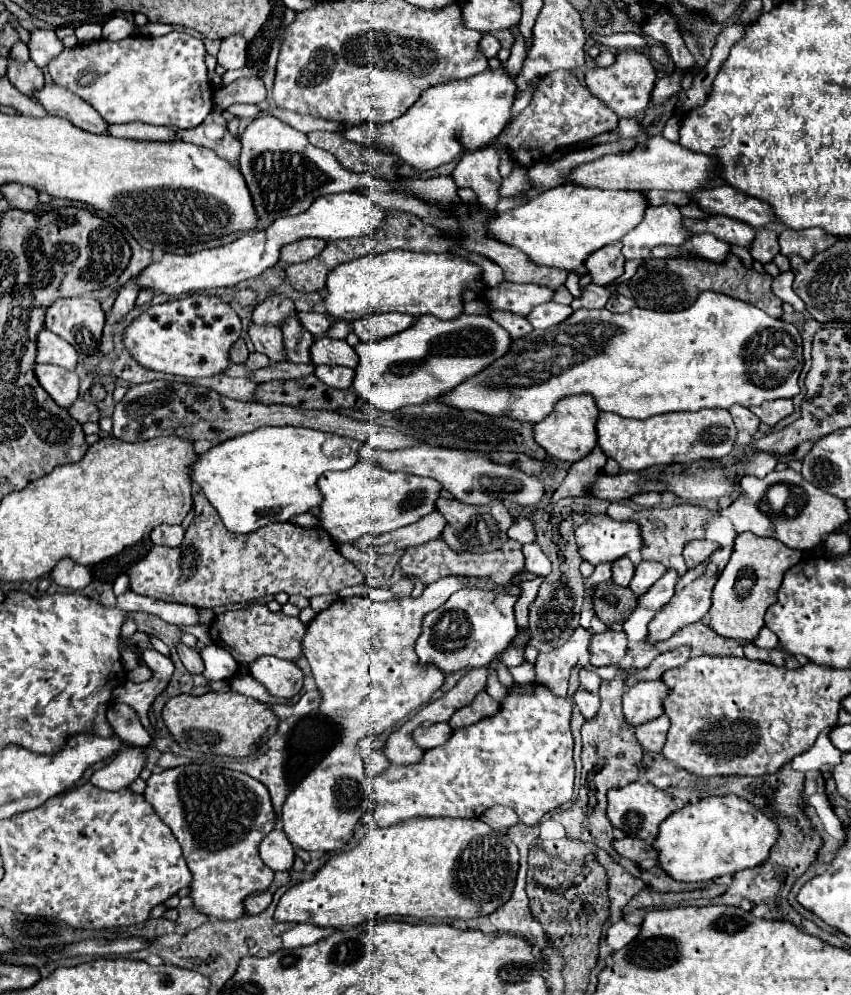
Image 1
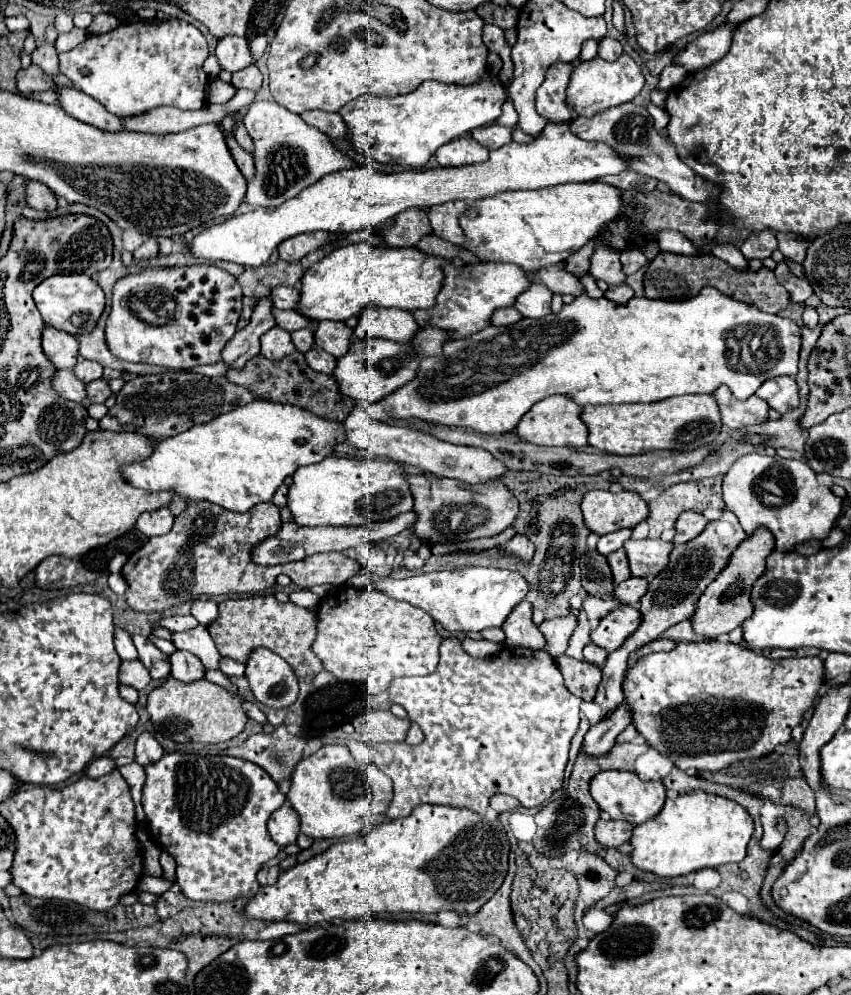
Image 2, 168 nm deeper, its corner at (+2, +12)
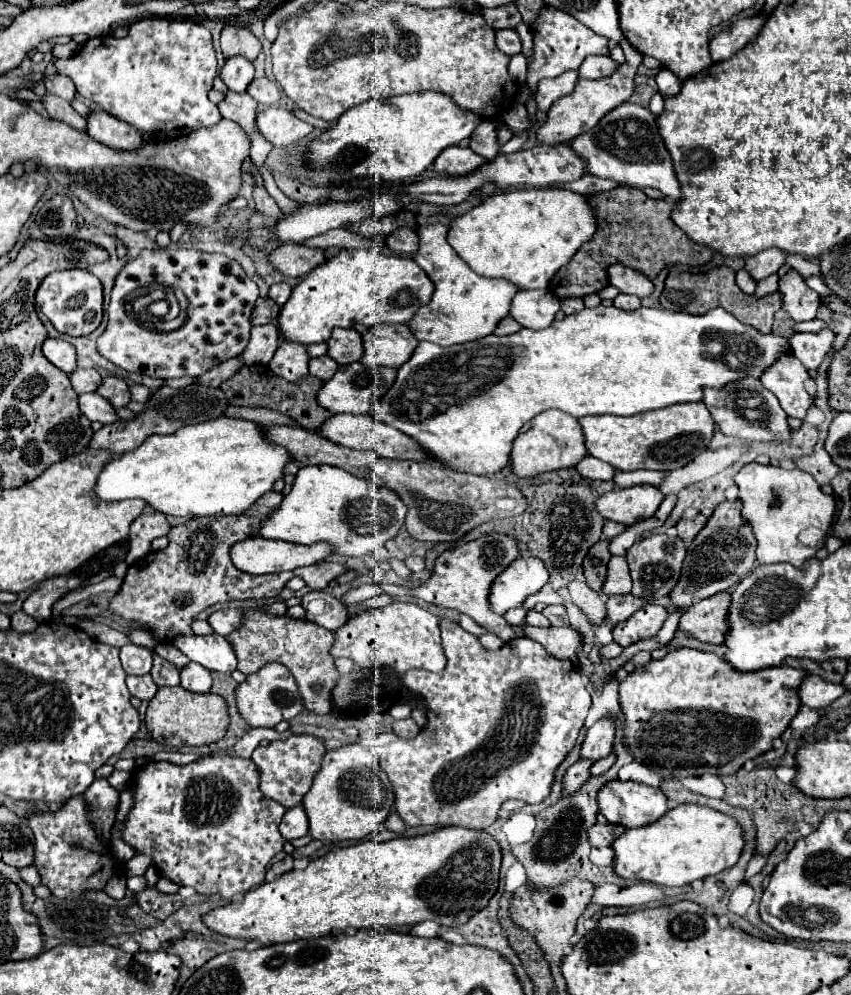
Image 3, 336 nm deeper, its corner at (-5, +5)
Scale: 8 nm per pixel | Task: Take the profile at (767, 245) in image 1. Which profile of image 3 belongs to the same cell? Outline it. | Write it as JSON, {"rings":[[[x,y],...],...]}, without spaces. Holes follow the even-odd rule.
{"rings":[[[766,249],[762,253],[758,253],[756,257],[746,257],[746,265],[744,269],[748,271],[748,275],[754,281],[766,279],[768,275],[776,273],[782,265],[784,265],[784,253],[780,249]]]}

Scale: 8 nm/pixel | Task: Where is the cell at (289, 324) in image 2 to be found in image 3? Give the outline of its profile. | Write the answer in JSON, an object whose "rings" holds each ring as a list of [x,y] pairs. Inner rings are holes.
{"rings":[[[274,323],[252,327],[250,343],[242,351],[240,359],[244,365],[252,365],[252,363],[268,365],[268,361],[274,357],[274,351],[278,345],[280,345],[280,333]]]}

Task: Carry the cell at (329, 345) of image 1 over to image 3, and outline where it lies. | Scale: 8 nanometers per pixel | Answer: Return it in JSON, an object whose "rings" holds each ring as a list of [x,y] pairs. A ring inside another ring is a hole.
{"rings":[[[334,329],[330,339],[328,339],[328,355],[334,357],[336,363],[346,365],[354,363],[362,357],[364,347],[362,347],[362,337],[356,329]]]}

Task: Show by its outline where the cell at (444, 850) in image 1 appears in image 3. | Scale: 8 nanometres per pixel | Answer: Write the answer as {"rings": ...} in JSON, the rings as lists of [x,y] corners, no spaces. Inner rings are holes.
{"rings":[[[444,827],[444,829],[436,829],[434,833],[428,835],[420,835],[420,837],[398,837],[392,841],[384,841],[384,843],[376,843],[376,841],[366,841],[366,843],[358,843],[352,847],[342,847],[342,849],[332,849],[330,853],[326,853],[324,857],[318,857],[314,861],[308,863],[306,869],[292,869],[280,877],[276,877],[270,883],[262,883],[250,891],[246,891],[246,895],[238,901],[230,901],[222,907],[216,907],[208,913],[202,915],[202,921],[206,923],[208,929],[216,931],[216,933],[224,933],[226,937],[236,937],[236,939],[246,939],[246,941],[260,941],[262,945],[270,945],[270,943],[288,943],[288,941],[298,941],[298,939],[318,939],[324,937],[332,931],[344,931],[348,927],[352,929],[373,929],[378,933],[386,933],[390,928],[396,925],[416,925],[420,921],[436,921],[440,925],[462,925],[466,923],[474,913],[478,913],[478,909],[484,909],[484,905],[488,905],[488,899],[496,893],[498,889],[498,869],[500,869],[500,847],[498,843],[484,831],[474,831],[474,829],[464,829],[464,827]]]}

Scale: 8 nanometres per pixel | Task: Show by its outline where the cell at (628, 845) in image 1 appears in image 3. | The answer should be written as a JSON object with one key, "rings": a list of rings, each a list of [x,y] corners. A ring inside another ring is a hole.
{"rings":[[[596,823],[588,829],[588,841],[592,847],[610,847],[610,841],[614,841],[614,837],[618,837],[622,833],[620,827],[612,825],[612,823]]]}

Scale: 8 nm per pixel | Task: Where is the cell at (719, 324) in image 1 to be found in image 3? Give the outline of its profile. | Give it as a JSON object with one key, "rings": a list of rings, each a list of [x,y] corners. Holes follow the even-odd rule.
{"rings":[[[598,305],[594,309],[582,309],[580,313],[574,315],[566,315],[562,321],[554,323],[556,327],[546,327],[542,331],[532,331],[532,329],[520,329],[514,335],[508,337],[498,337],[498,335],[490,335],[484,337],[482,341],[472,341],[472,343],[462,343],[462,345],[454,345],[454,347],[438,347],[434,343],[420,343],[412,357],[398,367],[398,375],[394,385],[386,391],[386,395],[378,401],[374,401],[372,405],[372,419],[378,423],[386,423],[392,425],[394,429],[406,433],[408,437],[412,437],[434,461],[438,461],[444,467],[450,467],[454,471],[460,473],[472,473],[472,475],[494,475],[500,469],[504,469],[510,461],[510,445],[514,441],[514,437],[518,435],[520,427],[530,421],[532,417],[536,417],[542,411],[548,409],[560,409],[564,413],[570,413],[572,417],[580,419],[584,415],[636,415],[642,411],[652,411],[658,407],[668,407],[668,405],[676,405],[676,403],[686,403],[686,401],[702,401],[702,389],[704,387],[722,387],[728,381],[736,381],[742,379],[750,373],[750,377],[760,377],[762,369],[766,369],[766,365],[770,365],[770,361],[774,361],[774,357],[778,357],[778,353],[782,353],[782,349],[790,349],[788,337],[782,335],[762,335],[756,329],[750,329],[746,325],[742,325],[734,315],[726,313],[722,307],[712,309],[706,315],[688,315],[688,313],[674,313],[674,311],[666,311],[666,309],[652,309],[652,307],[640,307],[636,311],[622,311],[616,307],[604,307]]]}

